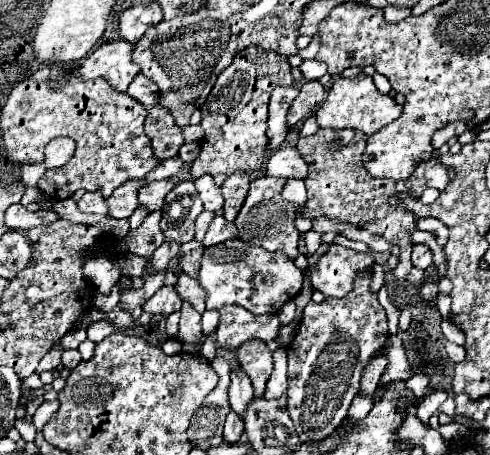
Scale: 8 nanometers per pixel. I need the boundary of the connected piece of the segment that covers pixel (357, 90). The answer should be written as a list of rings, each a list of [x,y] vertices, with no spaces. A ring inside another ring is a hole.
[[[360,74],[358,78],[338,78],[326,100],[316,110],[316,120],[320,128],[356,128],[364,134],[374,134],[378,128],[394,122],[402,112],[402,106],[396,104],[396,100],[388,94],[380,94],[378,88],[374,88],[374,82],[370,76]]]

